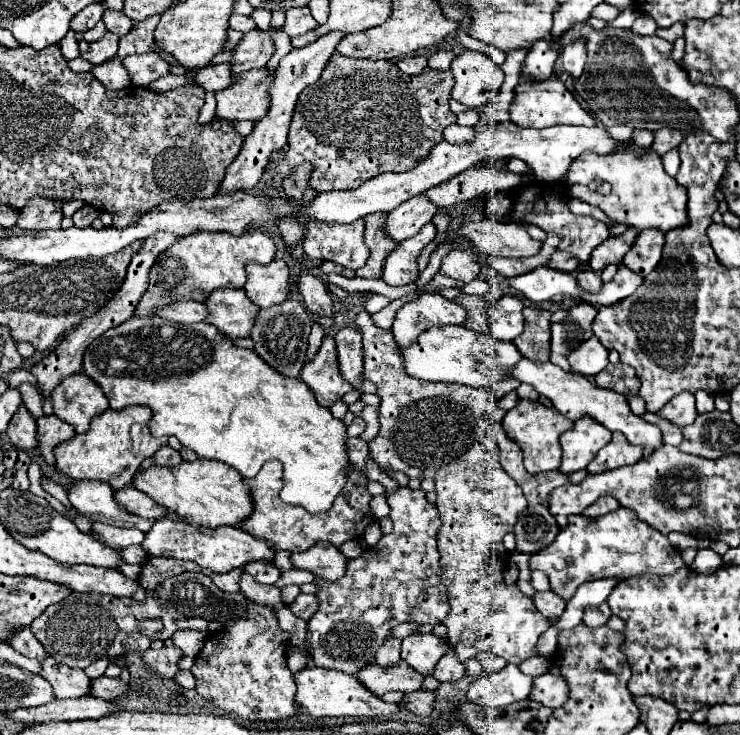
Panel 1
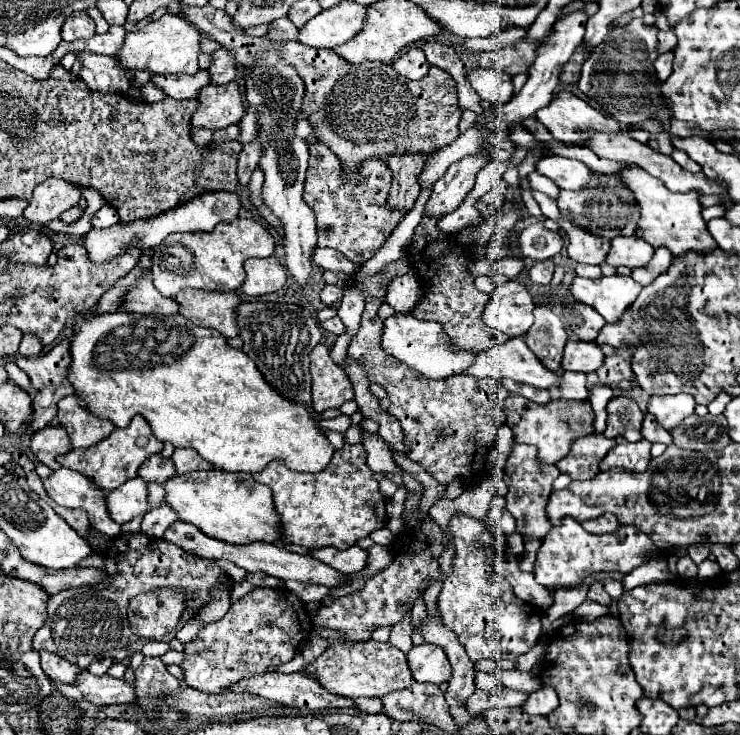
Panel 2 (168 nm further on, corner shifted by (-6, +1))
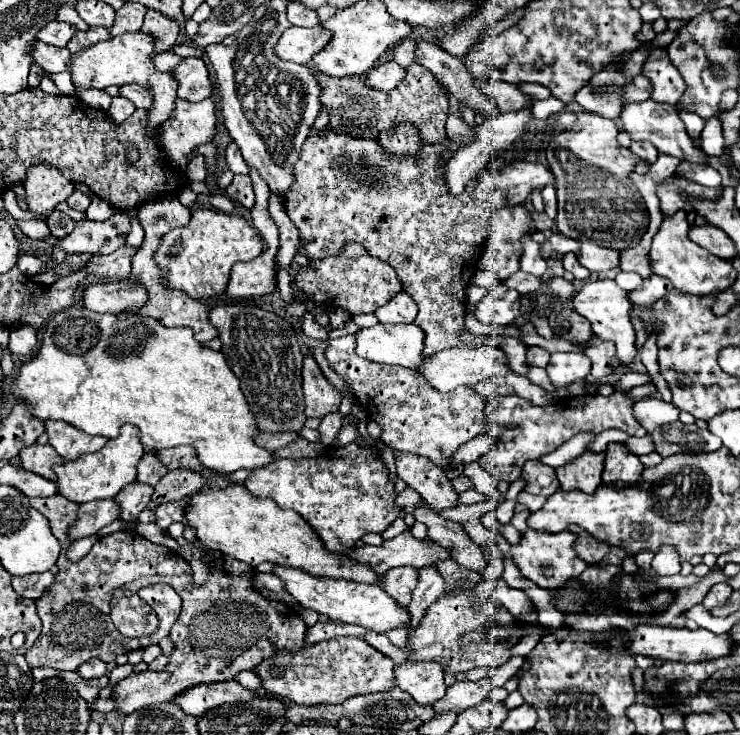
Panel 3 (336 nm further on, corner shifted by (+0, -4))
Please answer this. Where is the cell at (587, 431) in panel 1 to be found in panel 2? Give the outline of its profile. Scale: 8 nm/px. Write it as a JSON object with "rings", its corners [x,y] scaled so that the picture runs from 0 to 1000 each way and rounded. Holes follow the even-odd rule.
{"rings":[[[793,592],[793,595],[785,595],[782,600],[774,603],[772,614],[766,622],[761,622],[755,630],[753,630],[753,638],[758,644],[766,644],[772,652],[799,652],[809,644],[809,630],[812,624],[831,608],[831,597],[820,597],[818,592]]]}

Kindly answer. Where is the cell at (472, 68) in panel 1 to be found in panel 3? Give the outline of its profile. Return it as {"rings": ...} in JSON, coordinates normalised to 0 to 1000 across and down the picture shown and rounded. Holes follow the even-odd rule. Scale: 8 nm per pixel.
{"rings":[[[658,109],[650,114],[650,128],[661,131],[669,136],[677,152],[691,152],[691,150],[704,150],[709,139],[715,136],[712,128],[704,128],[696,114],[677,112],[677,109]]]}

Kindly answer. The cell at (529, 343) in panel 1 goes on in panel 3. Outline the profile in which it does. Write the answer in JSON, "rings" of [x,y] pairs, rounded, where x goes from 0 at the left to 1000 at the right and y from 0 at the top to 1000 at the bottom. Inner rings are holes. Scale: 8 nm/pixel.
{"rings":[[[728,471],[715,473],[715,476],[712,476],[712,495],[720,495],[720,498],[739,498],[742,484],[745,484],[745,482],[742,482],[736,473],[728,473]]]}

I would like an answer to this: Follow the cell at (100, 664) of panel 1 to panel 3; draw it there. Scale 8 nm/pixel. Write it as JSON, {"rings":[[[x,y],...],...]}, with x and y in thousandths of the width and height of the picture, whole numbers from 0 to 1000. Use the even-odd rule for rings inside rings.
{"rings":[[[131,895],[109,903],[109,906],[104,909],[104,914],[107,914],[112,922],[136,922],[136,920],[145,917],[142,901],[136,901],[136,898],[131,898]]]}

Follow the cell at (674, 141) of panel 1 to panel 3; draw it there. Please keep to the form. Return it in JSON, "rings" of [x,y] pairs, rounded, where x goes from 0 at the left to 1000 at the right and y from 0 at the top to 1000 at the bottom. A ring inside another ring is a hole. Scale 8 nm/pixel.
{"rings":[[[853,193],[850,204],[853,204],[858,212],[874,218],[877,223],[882,223],[882,220],[888,218],[888,212],[891,212],[888,201],[885,201],[880,193]]]}

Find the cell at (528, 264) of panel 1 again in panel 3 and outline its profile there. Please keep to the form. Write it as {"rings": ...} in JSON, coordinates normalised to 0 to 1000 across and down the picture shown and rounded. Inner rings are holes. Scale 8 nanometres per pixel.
{"rings":[[[745,378],[745,381],[739,384],[739,389],[742,389],[742,395],[745,395],[750,403],[755,403],[758,411],[761,411],[761,408],[769,408],[769,405],[777,400],[777,389],[774,389],[772,384],[761,381],[761,378]]]}

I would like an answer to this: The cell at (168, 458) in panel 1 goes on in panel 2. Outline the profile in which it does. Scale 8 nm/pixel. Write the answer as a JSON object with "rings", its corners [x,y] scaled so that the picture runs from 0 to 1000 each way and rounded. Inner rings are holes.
{"rings":[[[204,619],[193,635],[188,635],[188,649],[196,657],[223,657],[236,649],[236,633],[231,624],[220,624],[218,619]]]}

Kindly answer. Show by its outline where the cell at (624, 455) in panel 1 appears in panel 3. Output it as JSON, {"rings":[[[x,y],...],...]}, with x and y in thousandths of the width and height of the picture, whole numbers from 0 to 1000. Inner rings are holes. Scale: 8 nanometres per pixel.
{"rings":[[[826,601],[820,607],[820,623],[815,637],[818,659],[861,659],[869,642],[869,631],[845,604]]]}

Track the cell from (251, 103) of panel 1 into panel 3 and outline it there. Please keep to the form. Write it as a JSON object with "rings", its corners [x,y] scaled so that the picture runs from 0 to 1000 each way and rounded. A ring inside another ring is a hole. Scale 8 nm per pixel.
{"rings":[[[239,133],[234,161],[220,166],[220,204],[226,218],[250,231],[250,215],[266,199],[285,193],[291,185],[291,139],[285,133],[272,139],[255,139]]]}

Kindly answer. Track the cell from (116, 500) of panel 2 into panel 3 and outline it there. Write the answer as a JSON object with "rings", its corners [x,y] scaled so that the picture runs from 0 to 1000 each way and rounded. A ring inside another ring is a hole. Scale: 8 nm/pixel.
{"rings":[[[153,678],[150,680],[136,680],[136,683],[118,683],[115,688],[107,688],[104,713],[96,716],[93,729],[96,732],[126,729],[139,716],[158,707],[161,699],[164,699],[164,691],[158,688],[158,683]]]}

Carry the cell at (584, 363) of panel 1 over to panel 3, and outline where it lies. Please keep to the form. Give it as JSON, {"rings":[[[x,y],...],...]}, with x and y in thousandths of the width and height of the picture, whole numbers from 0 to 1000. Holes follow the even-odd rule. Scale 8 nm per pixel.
{"rings":[[[753,479],[745,482],[739,495],[742,514],[750,525],[766,525],[777,517],[788,517],[796,512],[799,493],[785,479]]]}

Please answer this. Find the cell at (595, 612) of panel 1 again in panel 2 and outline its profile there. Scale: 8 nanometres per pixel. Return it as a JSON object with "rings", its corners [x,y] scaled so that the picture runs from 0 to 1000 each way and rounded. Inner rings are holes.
{"rings":[[[801,793],[801,796],[796,799],[796,804],[793,804],[793,812],[796,812],[799,818],[807,818],[807,820],[820,823],[820,826],[823,826],[823,820],[826,820],[826,812],[823,812],[823,807],[818,807],[818,799],[815,799],[812,793]]]}

